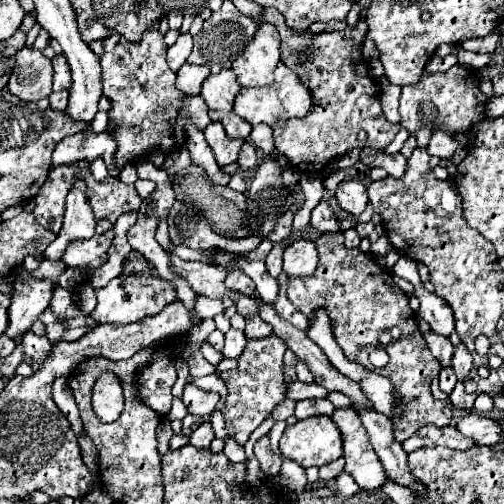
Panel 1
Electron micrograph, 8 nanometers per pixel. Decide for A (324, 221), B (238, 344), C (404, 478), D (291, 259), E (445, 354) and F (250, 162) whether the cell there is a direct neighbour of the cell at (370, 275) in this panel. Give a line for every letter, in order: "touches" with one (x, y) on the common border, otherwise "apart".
A: touches (328, 231)
B: apart
C: touches (393, 432)
D: touches (317, 262)
E: touches (430, 351)
F: apart

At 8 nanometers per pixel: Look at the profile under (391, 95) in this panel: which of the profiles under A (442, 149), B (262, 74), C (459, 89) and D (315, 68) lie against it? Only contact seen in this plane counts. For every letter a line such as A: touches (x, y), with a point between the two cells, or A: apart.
A: apart
B: apart
C: touches (399, 105)
D: touches (382, 110)

